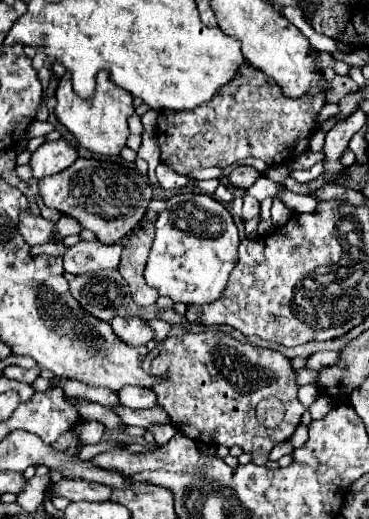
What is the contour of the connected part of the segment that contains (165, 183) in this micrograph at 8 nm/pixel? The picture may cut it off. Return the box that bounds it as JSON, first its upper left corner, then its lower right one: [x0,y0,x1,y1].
[155,163,195,188]

